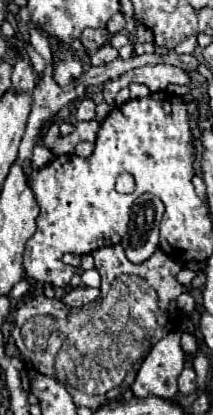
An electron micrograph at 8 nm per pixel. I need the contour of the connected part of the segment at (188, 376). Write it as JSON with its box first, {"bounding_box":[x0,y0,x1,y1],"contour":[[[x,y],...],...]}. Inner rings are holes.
{"bounding_box":[178,359,196,395],"contour":[[[186,359],[184,371],[180,373],[180,379],[178,379],[178,387],[182,395],[190,395],[196,391],[196,373],[192,369],[192,359]]]}

